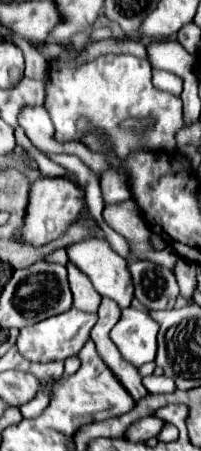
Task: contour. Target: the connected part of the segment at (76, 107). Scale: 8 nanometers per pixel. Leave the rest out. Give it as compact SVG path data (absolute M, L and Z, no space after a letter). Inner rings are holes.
M64 51L58 59L52 59L52 69L48 73L46 83L46 103L44 107L50 113L50 119L56 129L58 141L72 141L78 137L76 133L76 119L88 117L96 131L106 131L114 143L116 155L124 157L128 151L146 143L156 149L176 149L174 135L178 129L184 127L182 115L182 99L174 97L172 93L160 91L152 85L152 67L148 61L138 59L134 55L112 55L112 65L108 63L110 57L98 57L82 67L74 67L76 51ZM128 117L152 117L156 123L154 127L134 133L120 129L120 123Z

